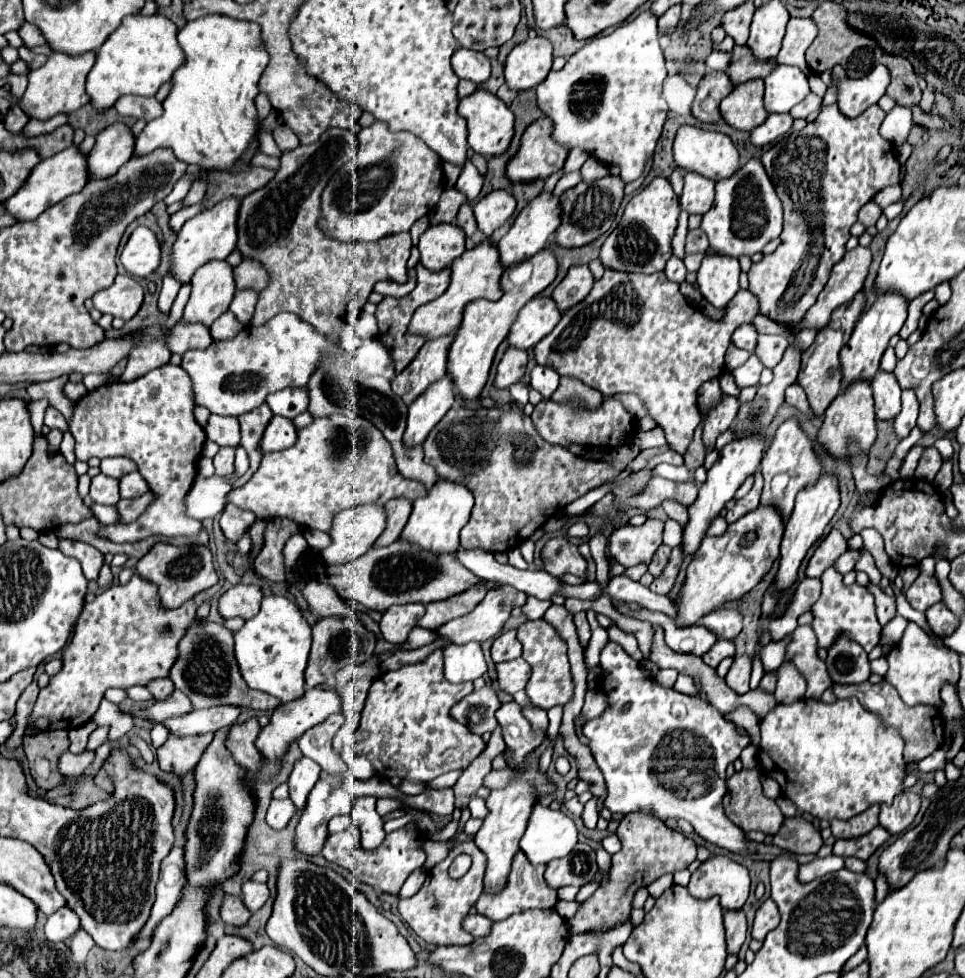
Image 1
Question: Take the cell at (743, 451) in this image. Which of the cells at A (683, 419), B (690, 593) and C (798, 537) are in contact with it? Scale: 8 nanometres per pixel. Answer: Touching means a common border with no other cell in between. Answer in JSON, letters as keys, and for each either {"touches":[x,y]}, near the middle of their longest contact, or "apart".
{"A":"apart","B":{"touches":[699,546]},"C":"apart"}

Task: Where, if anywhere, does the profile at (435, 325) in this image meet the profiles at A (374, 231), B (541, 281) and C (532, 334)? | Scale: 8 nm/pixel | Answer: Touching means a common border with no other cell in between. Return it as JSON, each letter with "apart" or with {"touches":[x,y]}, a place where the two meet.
{"A":"apart","B":{"touches":[482,299]},"C":"apart"}

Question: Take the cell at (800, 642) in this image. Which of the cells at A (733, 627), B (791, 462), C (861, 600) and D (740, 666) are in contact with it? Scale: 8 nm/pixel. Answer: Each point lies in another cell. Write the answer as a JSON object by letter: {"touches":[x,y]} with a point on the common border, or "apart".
{"A":"apart","B":"apart","C":{"touches":[814,635]},"D":"apart"}

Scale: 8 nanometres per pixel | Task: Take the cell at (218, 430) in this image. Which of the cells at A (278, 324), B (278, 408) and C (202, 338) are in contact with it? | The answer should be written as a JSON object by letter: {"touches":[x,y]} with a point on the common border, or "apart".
{"A":{"touches":[224,415]},"B":"apart","C":"apart"}

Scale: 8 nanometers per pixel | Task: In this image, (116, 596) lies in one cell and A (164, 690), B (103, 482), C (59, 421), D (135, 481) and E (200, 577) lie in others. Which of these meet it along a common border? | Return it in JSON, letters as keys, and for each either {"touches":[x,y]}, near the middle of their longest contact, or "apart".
{"A":{"touches":[156,679]},"B":"apart","C":"apart","D":"apart","E":{"touches":[159,594]}}

